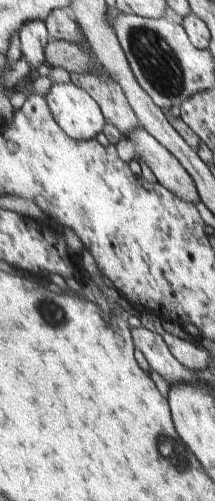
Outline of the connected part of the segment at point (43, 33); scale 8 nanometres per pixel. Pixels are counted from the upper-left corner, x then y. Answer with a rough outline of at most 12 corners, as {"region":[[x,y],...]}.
{"region":[[44,20],[20,28],[31,75],[46,62],[51,34]]}

